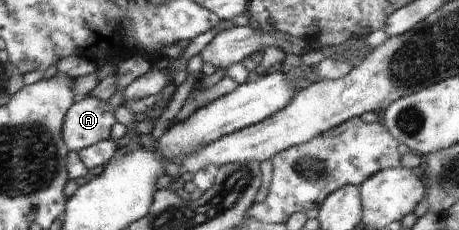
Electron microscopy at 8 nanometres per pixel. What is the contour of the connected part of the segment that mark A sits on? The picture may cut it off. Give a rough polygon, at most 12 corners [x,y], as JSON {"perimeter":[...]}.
{"perimeter":[[87,95],[65,112],[70,151],[110,139],[107,101]]}

